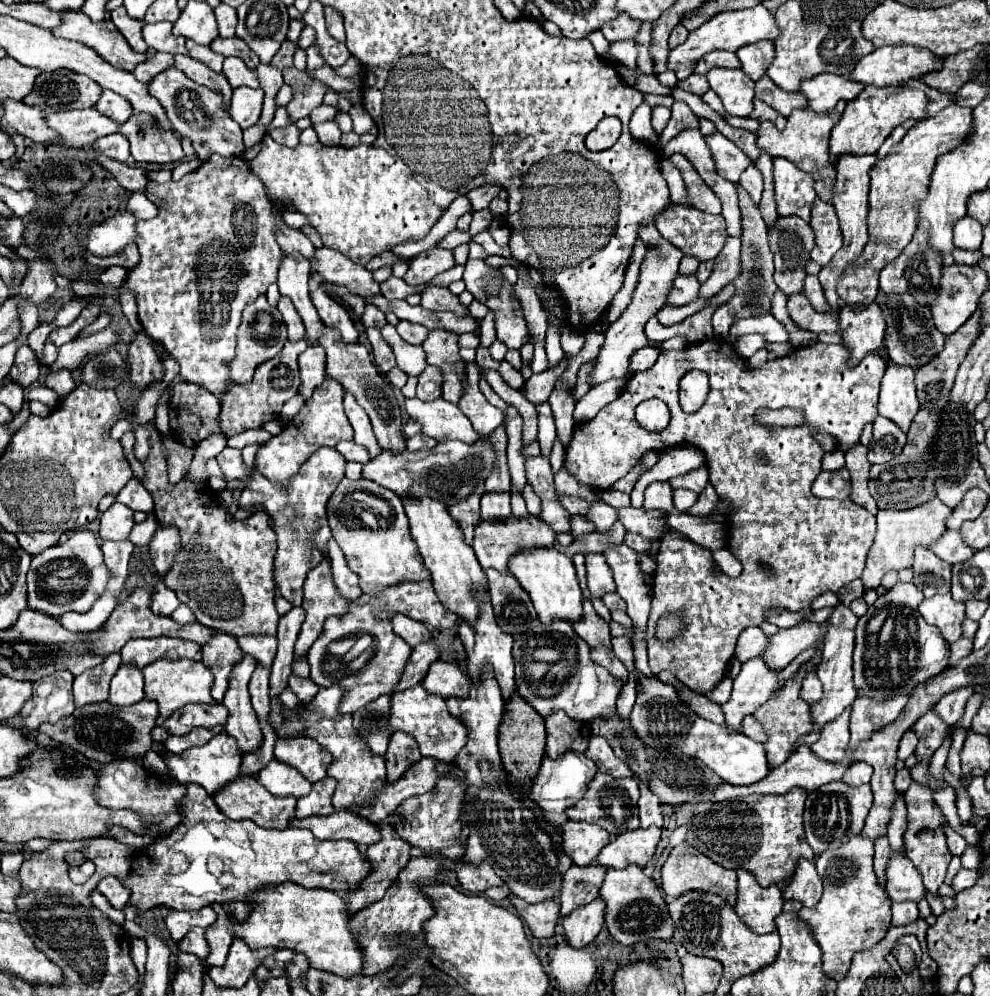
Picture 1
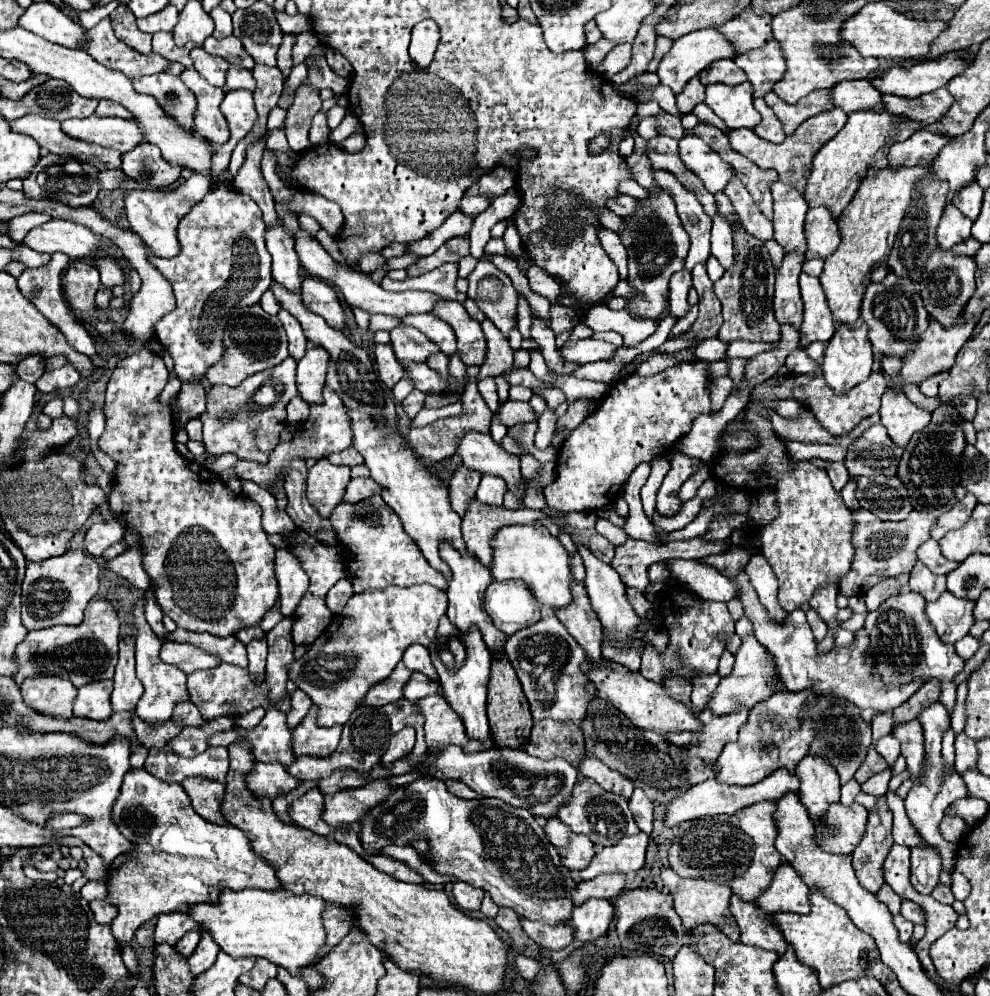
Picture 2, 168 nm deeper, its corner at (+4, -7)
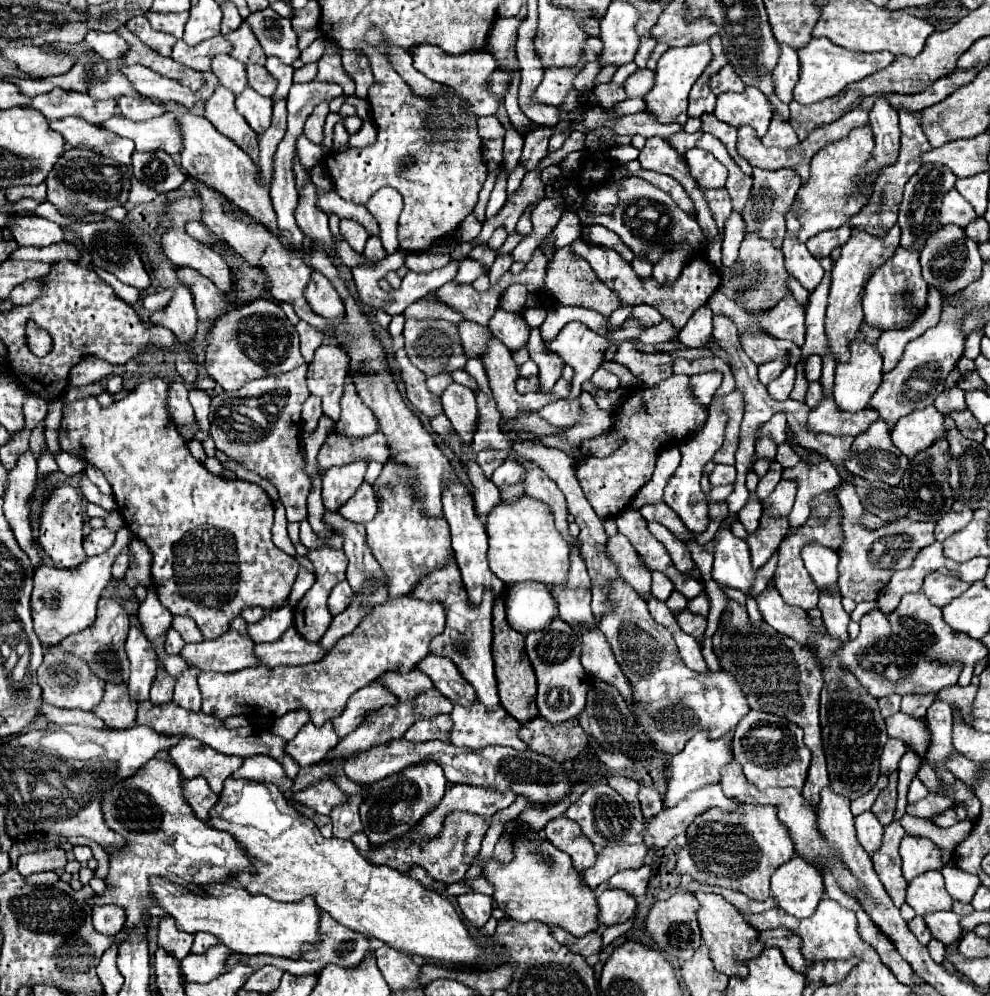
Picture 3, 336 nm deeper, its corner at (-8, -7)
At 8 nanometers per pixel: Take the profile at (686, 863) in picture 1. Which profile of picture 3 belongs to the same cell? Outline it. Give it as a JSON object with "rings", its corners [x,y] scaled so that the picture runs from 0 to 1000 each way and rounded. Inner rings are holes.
{"rings":[[[705,896],[703,902],[707,904],[709,912],[705,914],[705,926],[709,932],[709,946],[717,952],[717,960],[721,964],[723,974],[733,978],[735,982],[754,982],[756,980],[756,966],[766,962],[772,954],[772,946],[768,944],[768,936],[756,930],[745,918],[745,914],[725,898],[711,898]]]}

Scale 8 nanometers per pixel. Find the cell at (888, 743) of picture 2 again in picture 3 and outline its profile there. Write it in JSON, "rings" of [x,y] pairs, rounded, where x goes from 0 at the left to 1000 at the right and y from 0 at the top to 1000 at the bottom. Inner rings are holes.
{"rings":[[[897,741],[895,749],[891,753],[891,759],[889,759],[889,777],[899,779],[907,771],[907,765],[913,755],[915,755],[913,745],[909,745],[907,741]]]}

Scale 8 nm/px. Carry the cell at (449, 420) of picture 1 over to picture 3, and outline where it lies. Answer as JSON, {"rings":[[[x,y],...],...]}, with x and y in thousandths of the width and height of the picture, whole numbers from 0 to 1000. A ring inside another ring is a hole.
{"rings":[[[529,464],[531,472],[533,472],[533,480],[529,482],[531,486],[531,496],[537,500],[547,502],[549,506],[554,506],[558,510],[558,516],[562,520],[562,530],[566,532],[568,540],[576,546],[576,548],[584,548],[584,540],[576,538],[574,534],[574,510],[572,510],[572,500],[566,494],[566,490],[562,488],[562,484],[558,484],[539,464]]]}

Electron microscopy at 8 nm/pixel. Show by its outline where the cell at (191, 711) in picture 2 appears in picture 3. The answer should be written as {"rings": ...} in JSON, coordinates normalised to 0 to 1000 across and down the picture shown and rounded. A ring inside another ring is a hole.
{"rings":[[[190,669],[188,675],[178,679],[178,689],[176,689],[176,705],[188,713],[202,713],[204,701],[202,693],[198,687],[202,673],[198,669]]]}

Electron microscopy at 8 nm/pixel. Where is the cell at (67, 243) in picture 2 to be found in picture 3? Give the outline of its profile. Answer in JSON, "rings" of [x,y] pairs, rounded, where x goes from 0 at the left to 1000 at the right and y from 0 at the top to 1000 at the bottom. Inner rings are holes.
{"rings":[[[28,211],[10,215],[6,229],[12,233],[18,247],[51,247],[65,241],[65,231],[59,225],[30,215]]]}

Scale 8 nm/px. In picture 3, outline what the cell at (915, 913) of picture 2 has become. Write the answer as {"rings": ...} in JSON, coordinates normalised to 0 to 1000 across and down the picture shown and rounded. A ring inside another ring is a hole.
{"rings":[[[945,916],[945,918],[937,918],[937,922],[933,922],[937,932],[941,934],[941,940],[945,944],[949,944],[954,950],[966,948],[976,940],[976,934],[970,928],[970,920],[964,916]]]}

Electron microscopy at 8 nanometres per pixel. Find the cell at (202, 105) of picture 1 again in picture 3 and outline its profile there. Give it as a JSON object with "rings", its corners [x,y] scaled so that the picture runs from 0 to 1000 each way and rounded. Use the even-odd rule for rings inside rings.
{"rings":[[[121,64],[119,68],[131,80],[135,90],[147,98],[160,98],[164,102],[180,102],[188,108],[194,108],[198,102],[198,96],[194,94],[194,90],[190,90],[182,82],[172,80],[172,78],[168,78],[168,76],[147,68],[147,66]]]}

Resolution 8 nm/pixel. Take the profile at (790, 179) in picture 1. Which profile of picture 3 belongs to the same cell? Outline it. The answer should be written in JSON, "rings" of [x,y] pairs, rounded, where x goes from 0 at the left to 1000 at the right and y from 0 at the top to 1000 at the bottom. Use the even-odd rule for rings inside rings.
{"rings":[[[796,211],[794,215],[794,225],[796,225],[796,231],[794,231],[794,239],[790,245],[790,253],[794,259],[794,273],[802,277],[816,293],[822,293],[832,277],[832,271],[828,263],[820,259],[816,249],[806,243],[804,235],[808,231],[808,223],[804,221],[800,211]]]}

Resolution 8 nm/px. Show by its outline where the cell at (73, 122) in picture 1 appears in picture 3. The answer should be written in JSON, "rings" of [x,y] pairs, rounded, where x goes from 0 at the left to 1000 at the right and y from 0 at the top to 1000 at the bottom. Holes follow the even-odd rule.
{"rings":[[[174,112],[164,114],[162,118],[145,120],[145,122],[133,122],[123,116],[115,116],[109,122],[103,124],[111,133],[131,139],[137,143],[137,151],[166,151],[172,157],[178,157],[184,153],[184,135],[178,124],[178,118]]]}

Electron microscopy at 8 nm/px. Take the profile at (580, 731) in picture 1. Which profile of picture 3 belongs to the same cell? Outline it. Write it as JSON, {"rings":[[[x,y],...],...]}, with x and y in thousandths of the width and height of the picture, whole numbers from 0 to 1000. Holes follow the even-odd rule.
{"rings":[[[541,719],[525,729],[523,739],[535,749],[535,753],[549,757],[562,765],[580,763],[594,749],[594,739],[586,731],[586,727],[556,727],[547,719]]]}

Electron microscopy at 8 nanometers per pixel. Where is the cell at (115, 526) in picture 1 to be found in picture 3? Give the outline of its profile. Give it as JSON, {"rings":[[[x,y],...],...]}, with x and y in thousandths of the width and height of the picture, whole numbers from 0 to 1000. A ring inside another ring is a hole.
{"rings":[[[99,530],[99,532],[91,532],[89,538],[85,538],[85,552],[87,552],[87,558],[97,558],[97,556],[103,556],[107,554],[113,544],[115,544],[115,538],[111,532],[107,530]]]}

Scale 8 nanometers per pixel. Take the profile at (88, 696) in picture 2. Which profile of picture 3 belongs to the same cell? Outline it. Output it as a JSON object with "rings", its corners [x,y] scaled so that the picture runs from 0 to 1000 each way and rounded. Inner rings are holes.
{"rings":[[[107,687],[107,695],[103,705],[93,713],[105,727],[113,733],[127,733],[133,731],[137,725],[137,703],[131,701],[129,689],[123,687]]]}

